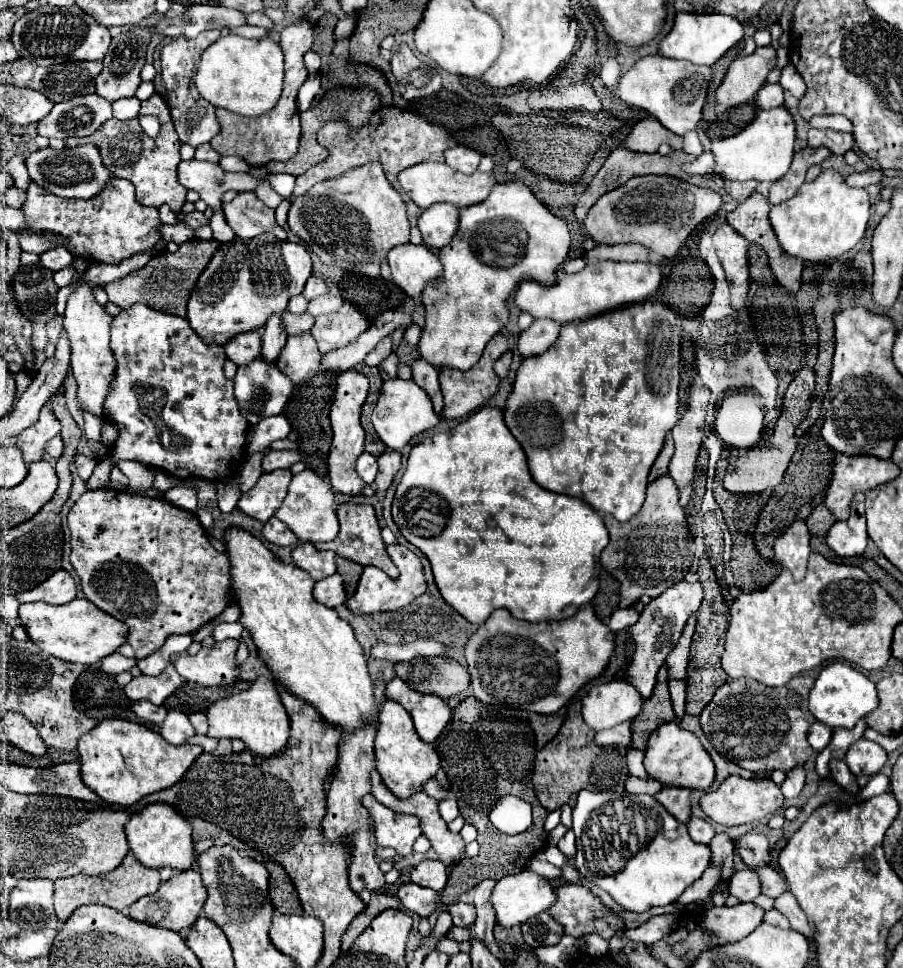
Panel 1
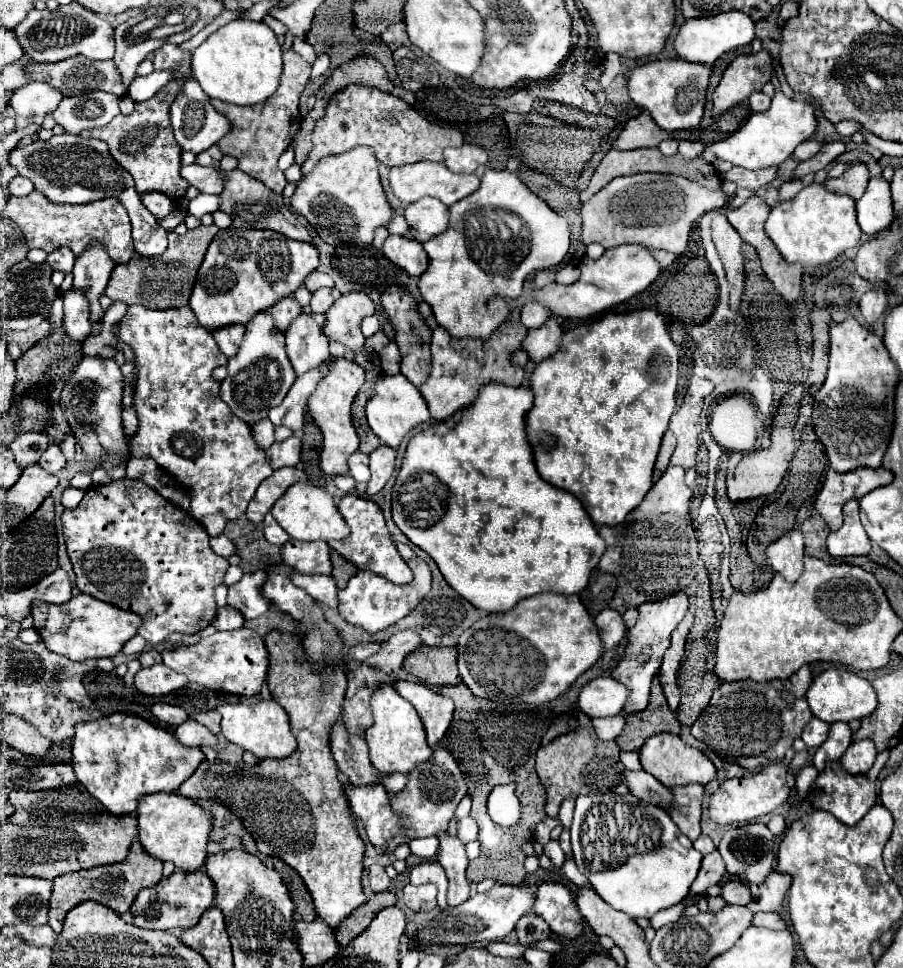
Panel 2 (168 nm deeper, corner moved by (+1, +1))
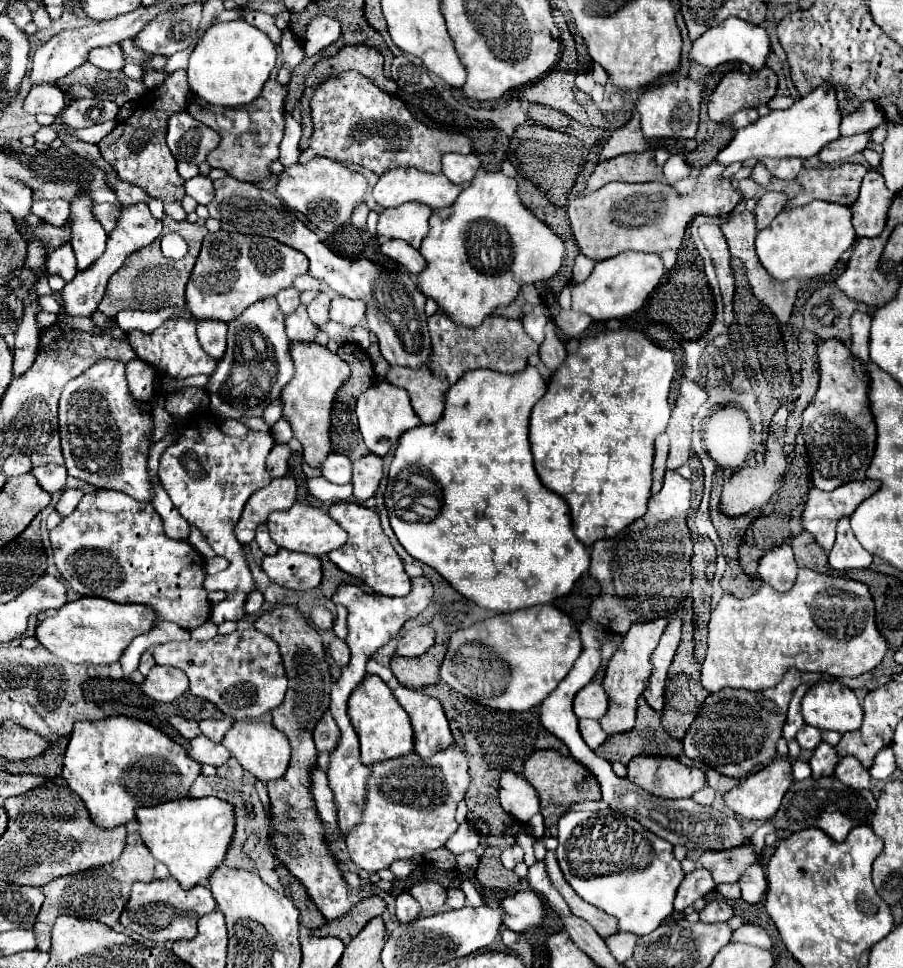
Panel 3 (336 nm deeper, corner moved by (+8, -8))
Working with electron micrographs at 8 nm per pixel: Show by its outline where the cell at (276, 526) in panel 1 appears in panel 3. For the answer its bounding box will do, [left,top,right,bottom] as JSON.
[256,525,278,555]

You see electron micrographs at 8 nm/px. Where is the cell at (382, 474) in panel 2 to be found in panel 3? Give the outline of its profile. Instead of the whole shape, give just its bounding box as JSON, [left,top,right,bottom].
[352,453,382,501]

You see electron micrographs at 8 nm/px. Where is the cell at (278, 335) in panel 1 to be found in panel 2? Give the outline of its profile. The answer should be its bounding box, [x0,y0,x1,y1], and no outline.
[269,296,301,334]

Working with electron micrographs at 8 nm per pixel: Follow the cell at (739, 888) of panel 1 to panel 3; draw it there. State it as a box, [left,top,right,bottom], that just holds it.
[700,899,734,923]

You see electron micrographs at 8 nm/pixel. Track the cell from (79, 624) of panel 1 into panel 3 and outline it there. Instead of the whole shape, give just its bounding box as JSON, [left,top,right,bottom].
[36,597,156,665]

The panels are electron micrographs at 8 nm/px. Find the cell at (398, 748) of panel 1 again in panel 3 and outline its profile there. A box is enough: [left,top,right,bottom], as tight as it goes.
[348,675,414,765]

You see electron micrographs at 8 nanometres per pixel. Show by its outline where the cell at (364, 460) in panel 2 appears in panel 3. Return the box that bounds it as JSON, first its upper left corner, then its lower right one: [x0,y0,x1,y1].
[318,451,352,483]

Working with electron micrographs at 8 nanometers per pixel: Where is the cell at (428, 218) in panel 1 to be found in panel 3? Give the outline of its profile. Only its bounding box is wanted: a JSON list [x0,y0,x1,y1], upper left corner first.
[376,201,430,249]

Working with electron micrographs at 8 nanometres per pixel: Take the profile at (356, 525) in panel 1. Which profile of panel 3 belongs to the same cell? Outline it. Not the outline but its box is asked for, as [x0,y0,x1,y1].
[328,503,412,597]

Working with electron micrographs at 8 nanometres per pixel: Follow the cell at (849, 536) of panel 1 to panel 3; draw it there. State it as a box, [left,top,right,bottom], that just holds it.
[828,517,872,571]

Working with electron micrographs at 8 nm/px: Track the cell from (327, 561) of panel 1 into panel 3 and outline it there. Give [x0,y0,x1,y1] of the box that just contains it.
[262,549,322,591]

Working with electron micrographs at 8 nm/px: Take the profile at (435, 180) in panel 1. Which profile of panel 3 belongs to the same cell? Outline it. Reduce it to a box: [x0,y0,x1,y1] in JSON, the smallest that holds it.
[372,169,462,209]

